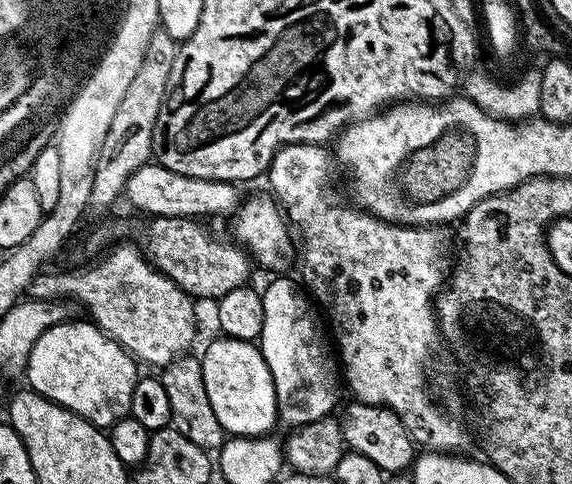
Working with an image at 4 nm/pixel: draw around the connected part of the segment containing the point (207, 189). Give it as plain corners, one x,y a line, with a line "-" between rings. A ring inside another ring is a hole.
150,162
142,166
125,186
124,199
130,200
141,212
146,212
146,217
155,216
187,216
190,218
206,218
205,216
229,216
236,213
242,203
243,195
236,183
227,180
200,180
199,178
187,178
183,174
175,174
175,170
167,170
163,165

